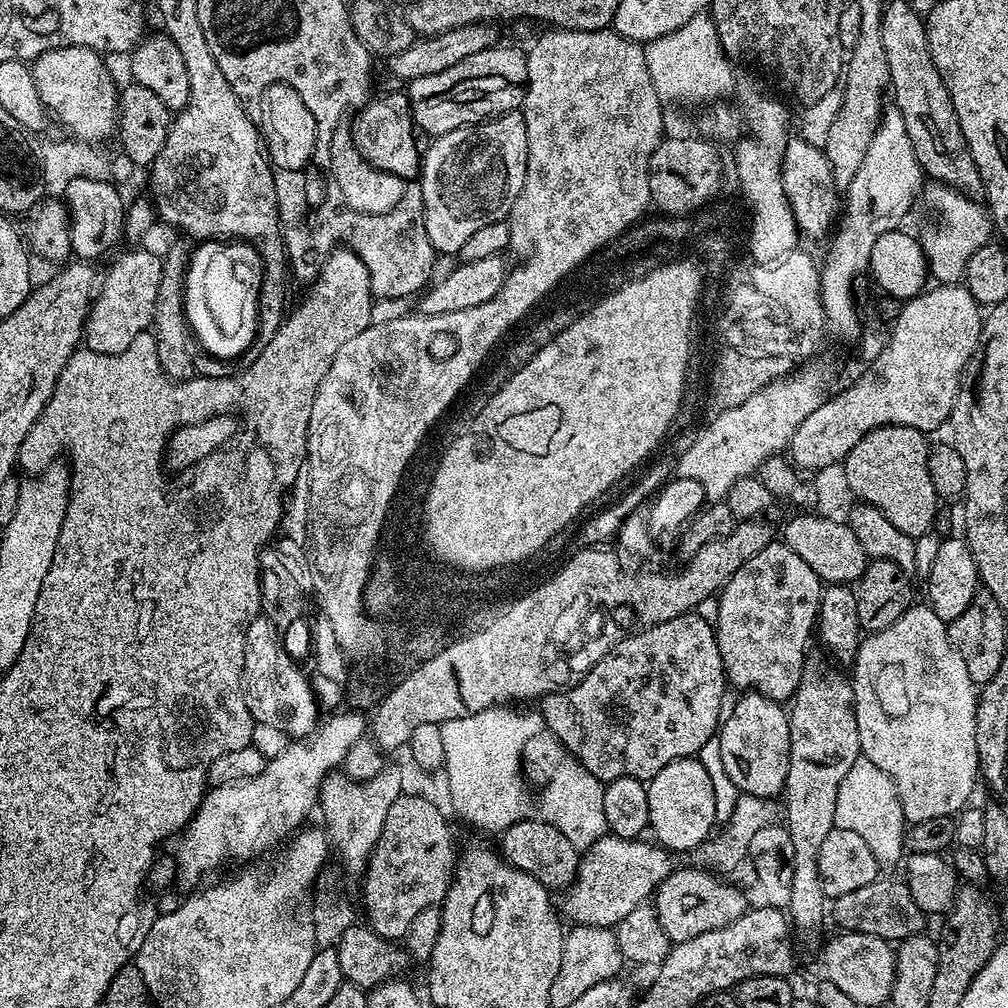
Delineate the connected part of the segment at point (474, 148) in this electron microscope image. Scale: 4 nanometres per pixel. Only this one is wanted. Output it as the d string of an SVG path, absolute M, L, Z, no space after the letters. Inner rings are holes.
M523 111L505 112L502 116L482 124L469 124L467 128L450 130L450 134L437 136L422 156L419 174L420 189L424 199L426 234L430 234L432 248L437 254L458 254L462 245L482 226L504 220L514 206L518 194L524 189L528 165L528 139Z

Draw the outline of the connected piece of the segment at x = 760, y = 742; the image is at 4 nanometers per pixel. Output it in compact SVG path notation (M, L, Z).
M745 691L744 696L732 708L732 713L723 717L718 729L718 739L722 750L722 766L730 774L730 782L745 796L757 796L760 800L776 798L784 791L788 763L790 762L790 726L788 712L777 701L766 698L761 692Z

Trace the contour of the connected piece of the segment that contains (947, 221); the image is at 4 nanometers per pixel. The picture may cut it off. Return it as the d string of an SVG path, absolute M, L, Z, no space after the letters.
M929 183L923 189L922 200L928 203L929 210L936 215L936 221L918 236L928 261L929 273L933 277L936 275L935 279L941 284L957 283L965 275L971 256L989 243L991 236L988 235L993 235L994 225L989 213L977 201L957 188L951 188L949 184Z

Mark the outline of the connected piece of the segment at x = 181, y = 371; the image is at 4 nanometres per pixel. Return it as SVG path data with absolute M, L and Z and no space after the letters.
M176 238L168 248L168 253L163 253L164 261L162 286L159 287L158 302L156 303L156 319L154 321L154 335L156 338L156 353L160 358L160 365L174 380L191 380L196 375L196 358L198 355L198 343L195 333L188 324L186 306L184 305L184 278L187 274L188 264L191 261L194 244L188 238Z

